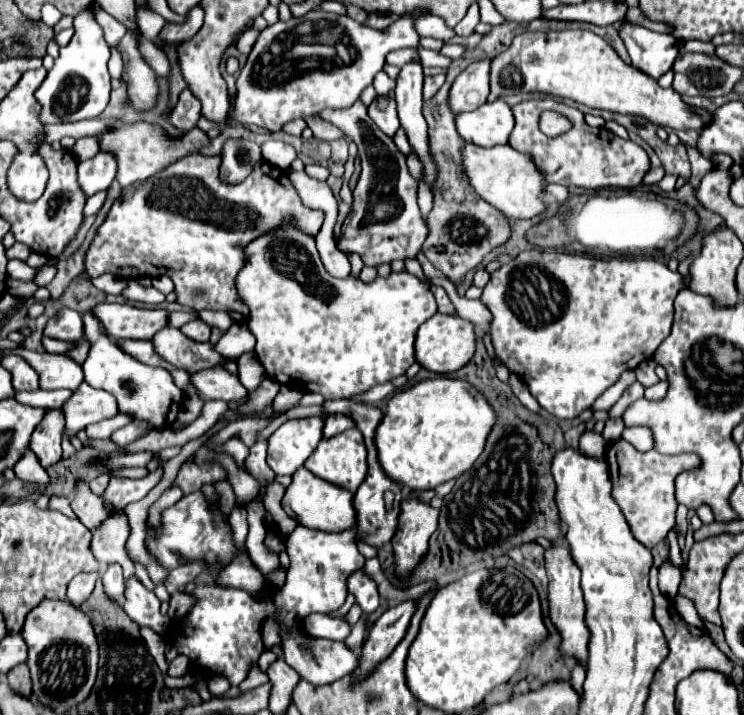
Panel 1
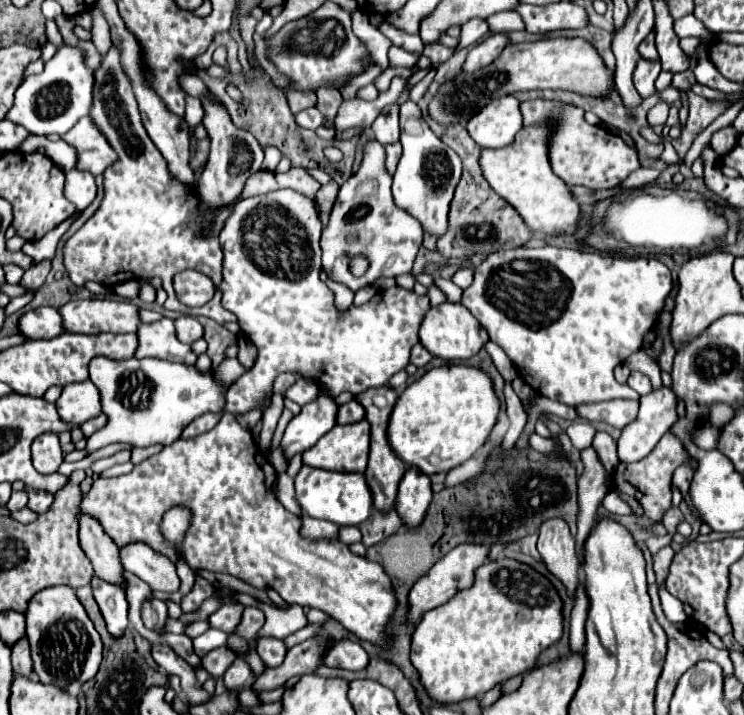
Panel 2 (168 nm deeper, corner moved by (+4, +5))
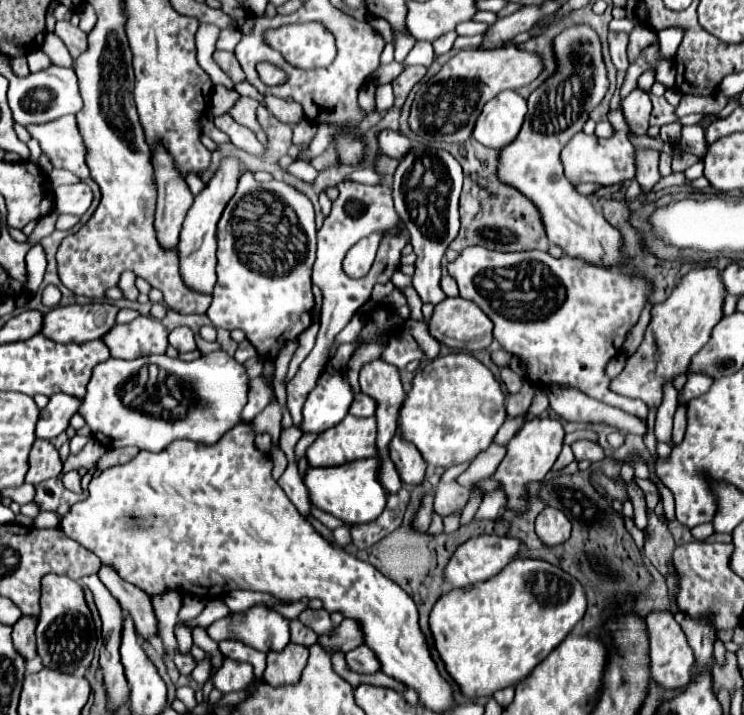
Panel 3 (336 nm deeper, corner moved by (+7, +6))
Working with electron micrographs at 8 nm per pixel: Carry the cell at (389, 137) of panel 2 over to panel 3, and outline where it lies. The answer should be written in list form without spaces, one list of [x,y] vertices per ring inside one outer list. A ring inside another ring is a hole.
[[[383,129],[377,141],[379,141],[379,149],[393,159],[401,159],[413,147],[413,143],[403,133],[393,131],[393,129]]]

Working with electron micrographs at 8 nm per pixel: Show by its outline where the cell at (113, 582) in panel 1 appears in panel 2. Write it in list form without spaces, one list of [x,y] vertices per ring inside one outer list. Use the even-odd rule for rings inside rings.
[[[92,578],[94,598],[106,620],[106,628],[112,638],[122,638],[128,628],[128,600],[120,586],[108,584],[100,578]]]

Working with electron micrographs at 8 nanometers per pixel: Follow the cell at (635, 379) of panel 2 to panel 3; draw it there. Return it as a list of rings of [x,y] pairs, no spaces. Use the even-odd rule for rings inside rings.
[[[717,267],[691,269],[679,281],[669,299],[653,307],[643,343],[631,357],[627,357],[623,373],[611,381],[613,391],[643,399],[647,407],[657,407],[663,397],[663,383],[671,381],[679,373],[685,373],[691,357],[709,341],[709,333],[723,317],[725,295],[723,275]]]

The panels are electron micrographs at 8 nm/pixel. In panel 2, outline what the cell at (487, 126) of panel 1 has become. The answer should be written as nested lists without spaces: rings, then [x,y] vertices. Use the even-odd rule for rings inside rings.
[[[514,96],[496,98],[472,116],[466,128],[482,148],[508,146],[522,128],[520,102]]]

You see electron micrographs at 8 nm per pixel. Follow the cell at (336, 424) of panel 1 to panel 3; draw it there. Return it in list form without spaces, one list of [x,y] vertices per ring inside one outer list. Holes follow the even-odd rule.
[[[363,393],[355,395],[351,407],[349,407],[349,413],[353,417],[371,417],[375,413],[375,401]]]

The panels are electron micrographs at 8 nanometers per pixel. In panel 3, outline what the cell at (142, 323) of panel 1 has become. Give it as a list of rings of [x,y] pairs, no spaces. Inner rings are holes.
[[[111,303],[59,305],[45,315],[43,335],[57,343],[87,343],[105,337],[117,319],[119,307]]]

